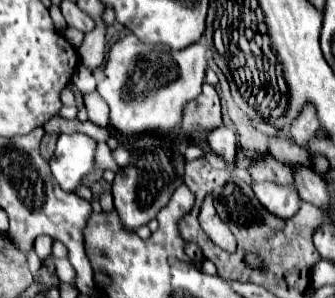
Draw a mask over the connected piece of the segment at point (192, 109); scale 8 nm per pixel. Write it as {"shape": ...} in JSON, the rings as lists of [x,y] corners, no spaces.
{"shape":[[[208,83],[202,85],[202,93],[188,101],[184,107],[184,121],[182,129],[186,133],[194,129],[210,131],[210,127],[220,127],[222,125],[222,115],[220,115],[220,97],[216,89]]]}

